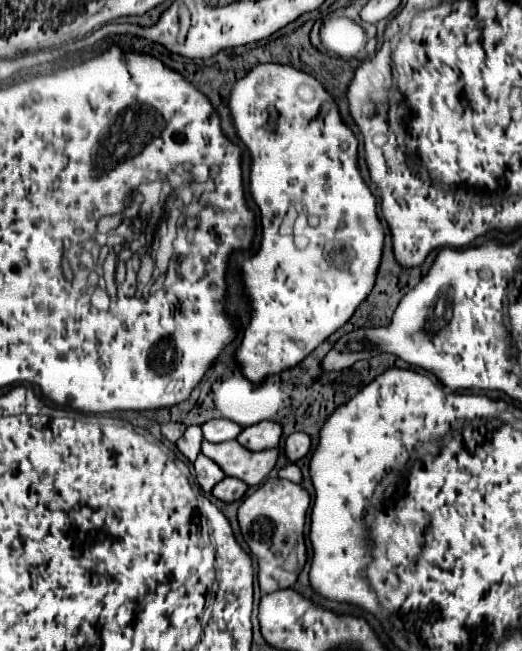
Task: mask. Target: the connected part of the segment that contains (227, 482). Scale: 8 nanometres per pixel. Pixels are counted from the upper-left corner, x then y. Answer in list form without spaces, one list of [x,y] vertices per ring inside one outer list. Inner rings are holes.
[[[223,478],[219,484],[215,484],[215,488],[211,490],[211,494],[223,502],[235,502],[239,498],[243,498],[243,494],[247,492],[247,484],[237,480],[237,478]]]

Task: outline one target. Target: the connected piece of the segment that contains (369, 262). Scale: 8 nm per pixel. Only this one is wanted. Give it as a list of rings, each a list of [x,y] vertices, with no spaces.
[[[257,64],[255,68],[251,68],[251,72],[237,80],[233,90],[231,90],[231,98],[229,98],[229,108],[231,108],[231,116],[237,128],[237,136],[241,138],[241,142],[249,148],[251,152],[251,194],[253,200],[257,202],[259,210],[261,210],[261,226],[263,226],[263,240],[259,246],[259,252],[253,258],[245,258],[243,262],[243,284],[245,284],[245,294],[251,300],[251,322],[245,328],[243,334],[243,342],[237,350],[237,362],[243,368],[243,374],[249,380],[261,382],[271,374],[283,372],[291,366],[295,366],[297,362],[301,362],[317,344],[321,344],[325,338],[329,338],[337,328],[341,328],[357,310],[357,306],[367,298],[367,294],[371,292],[373,284],[375,284],[375,274],[381,262],[381,250],[383,250],[383,228],[377,220],[377,200],[371,194],[371,190],[365,186],[361,172],[357,168],[357,134],[347,128],[337,112],[335,100],[325,92],[325,88],[307,72],[301,72],[297,68],[291,66],[283,66],[283,64]]]

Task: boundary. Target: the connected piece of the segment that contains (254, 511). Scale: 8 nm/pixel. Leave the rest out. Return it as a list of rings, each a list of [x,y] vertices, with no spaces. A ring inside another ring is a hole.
[[[269,478],[253,494],[243,498],[237,510],[237,522],[243,542],[259,562],[257,578],[263,594],[285,590],[295,584],[297,574],[301,572],[307,560],[303,538],[303,522],[307,508],[309,494],[299,484],[281,478]]]

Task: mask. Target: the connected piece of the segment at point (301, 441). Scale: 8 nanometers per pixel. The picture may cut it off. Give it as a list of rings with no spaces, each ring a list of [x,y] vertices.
[[[293,432],[285,438],[285,456],[289,462],[297,462],[299,458],[303,458],[309,452],[311,440],[307,434],[303,432]]]

